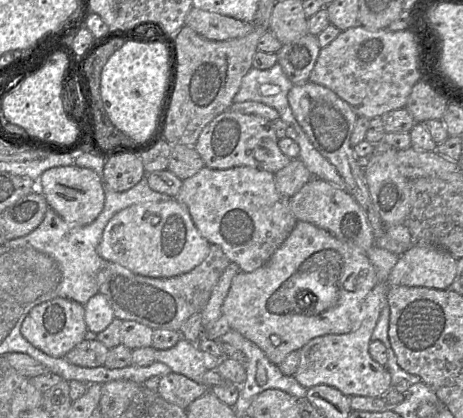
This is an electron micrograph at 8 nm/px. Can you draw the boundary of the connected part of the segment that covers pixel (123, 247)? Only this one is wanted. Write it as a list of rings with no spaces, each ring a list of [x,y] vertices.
[[[170,198],[134,204],[116,213],[103,231],[97,253],[105,261],[118,263],[134,274],[170,278],[198,266],[207,257],[209,248],[209,242],[197,230],[186,205]]]

